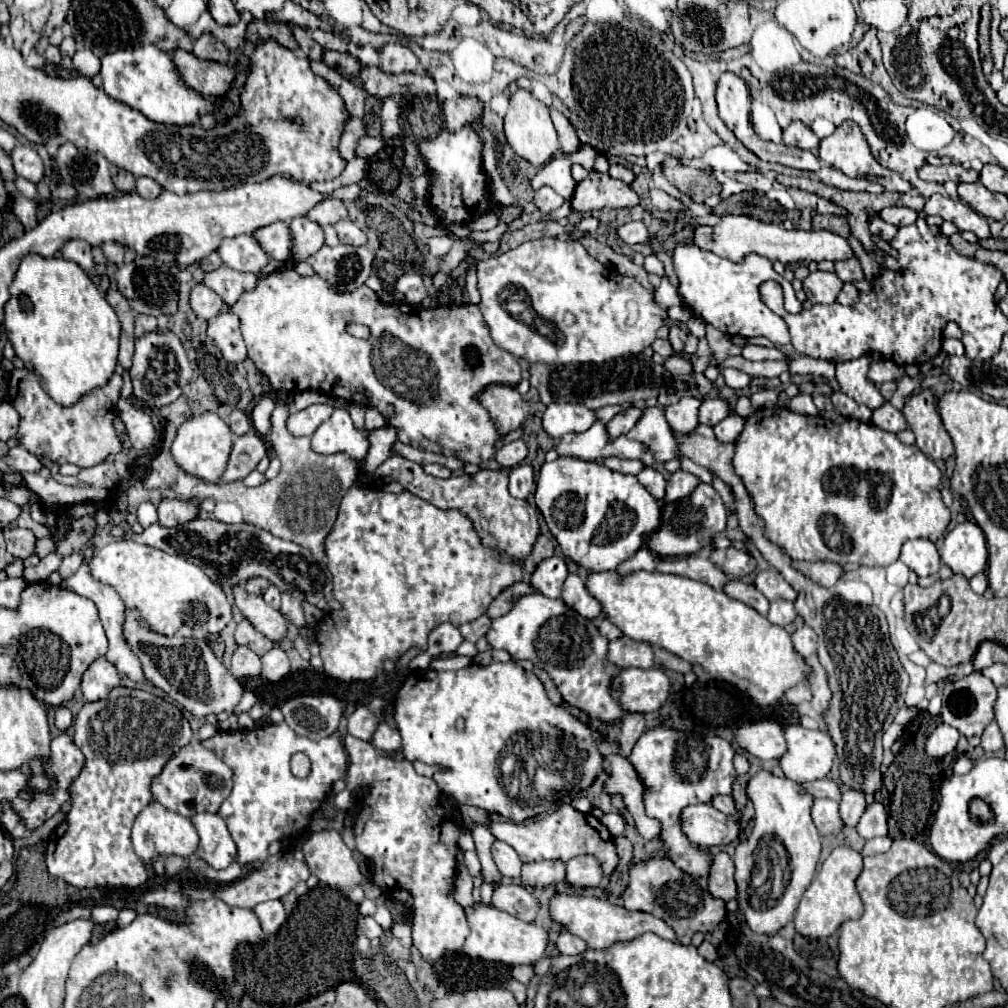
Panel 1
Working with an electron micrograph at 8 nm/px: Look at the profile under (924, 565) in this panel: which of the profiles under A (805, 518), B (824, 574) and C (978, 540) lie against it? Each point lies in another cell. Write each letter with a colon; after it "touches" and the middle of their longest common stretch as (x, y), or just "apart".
A: touches (914, 539)
B: apart
C: touches (939, 555)

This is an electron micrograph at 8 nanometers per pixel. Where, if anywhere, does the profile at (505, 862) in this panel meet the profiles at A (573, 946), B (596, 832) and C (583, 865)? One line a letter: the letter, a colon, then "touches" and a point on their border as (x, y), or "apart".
A: apart
B: touches (511, 847)
C: apart

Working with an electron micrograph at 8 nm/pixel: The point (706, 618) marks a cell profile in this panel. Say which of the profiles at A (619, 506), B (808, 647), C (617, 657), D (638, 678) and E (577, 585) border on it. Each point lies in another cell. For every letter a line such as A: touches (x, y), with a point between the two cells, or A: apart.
A: touches (600, 571)
B: touches (794, 649)
C: touches (638, 639)
D: apart
E: touches (592, 595)

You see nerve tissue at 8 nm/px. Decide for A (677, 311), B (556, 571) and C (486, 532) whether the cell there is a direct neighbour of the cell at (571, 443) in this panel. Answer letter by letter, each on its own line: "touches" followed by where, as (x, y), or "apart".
A: apart
B: apart
C: apart

